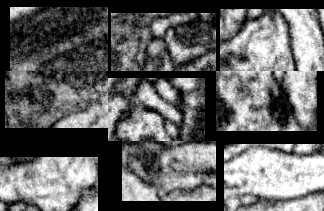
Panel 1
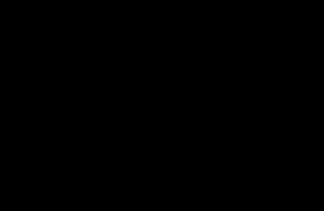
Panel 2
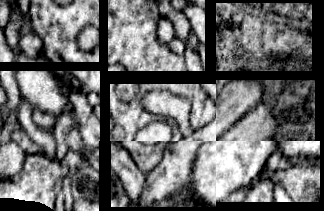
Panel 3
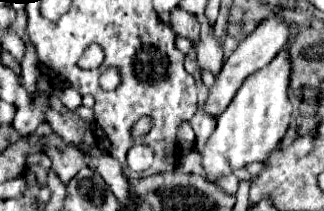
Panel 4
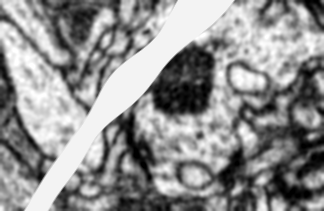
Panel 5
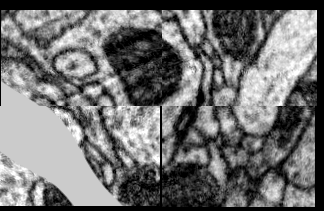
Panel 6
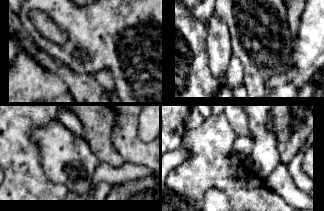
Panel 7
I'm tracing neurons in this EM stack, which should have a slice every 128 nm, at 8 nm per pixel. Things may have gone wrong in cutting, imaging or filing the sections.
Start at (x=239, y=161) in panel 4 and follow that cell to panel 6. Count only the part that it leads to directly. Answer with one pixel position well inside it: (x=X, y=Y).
(x=291, y=45)

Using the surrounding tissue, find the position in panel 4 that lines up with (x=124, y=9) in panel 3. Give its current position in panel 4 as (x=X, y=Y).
(x=119, y=11)

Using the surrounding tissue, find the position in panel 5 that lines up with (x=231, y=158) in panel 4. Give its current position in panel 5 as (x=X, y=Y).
(x=98, y=172)

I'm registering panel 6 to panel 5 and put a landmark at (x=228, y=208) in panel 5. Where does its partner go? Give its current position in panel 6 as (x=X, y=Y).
(x=110, y=175)

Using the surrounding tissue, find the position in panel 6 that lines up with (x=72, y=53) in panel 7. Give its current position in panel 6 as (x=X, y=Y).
(x=62, y=62)

